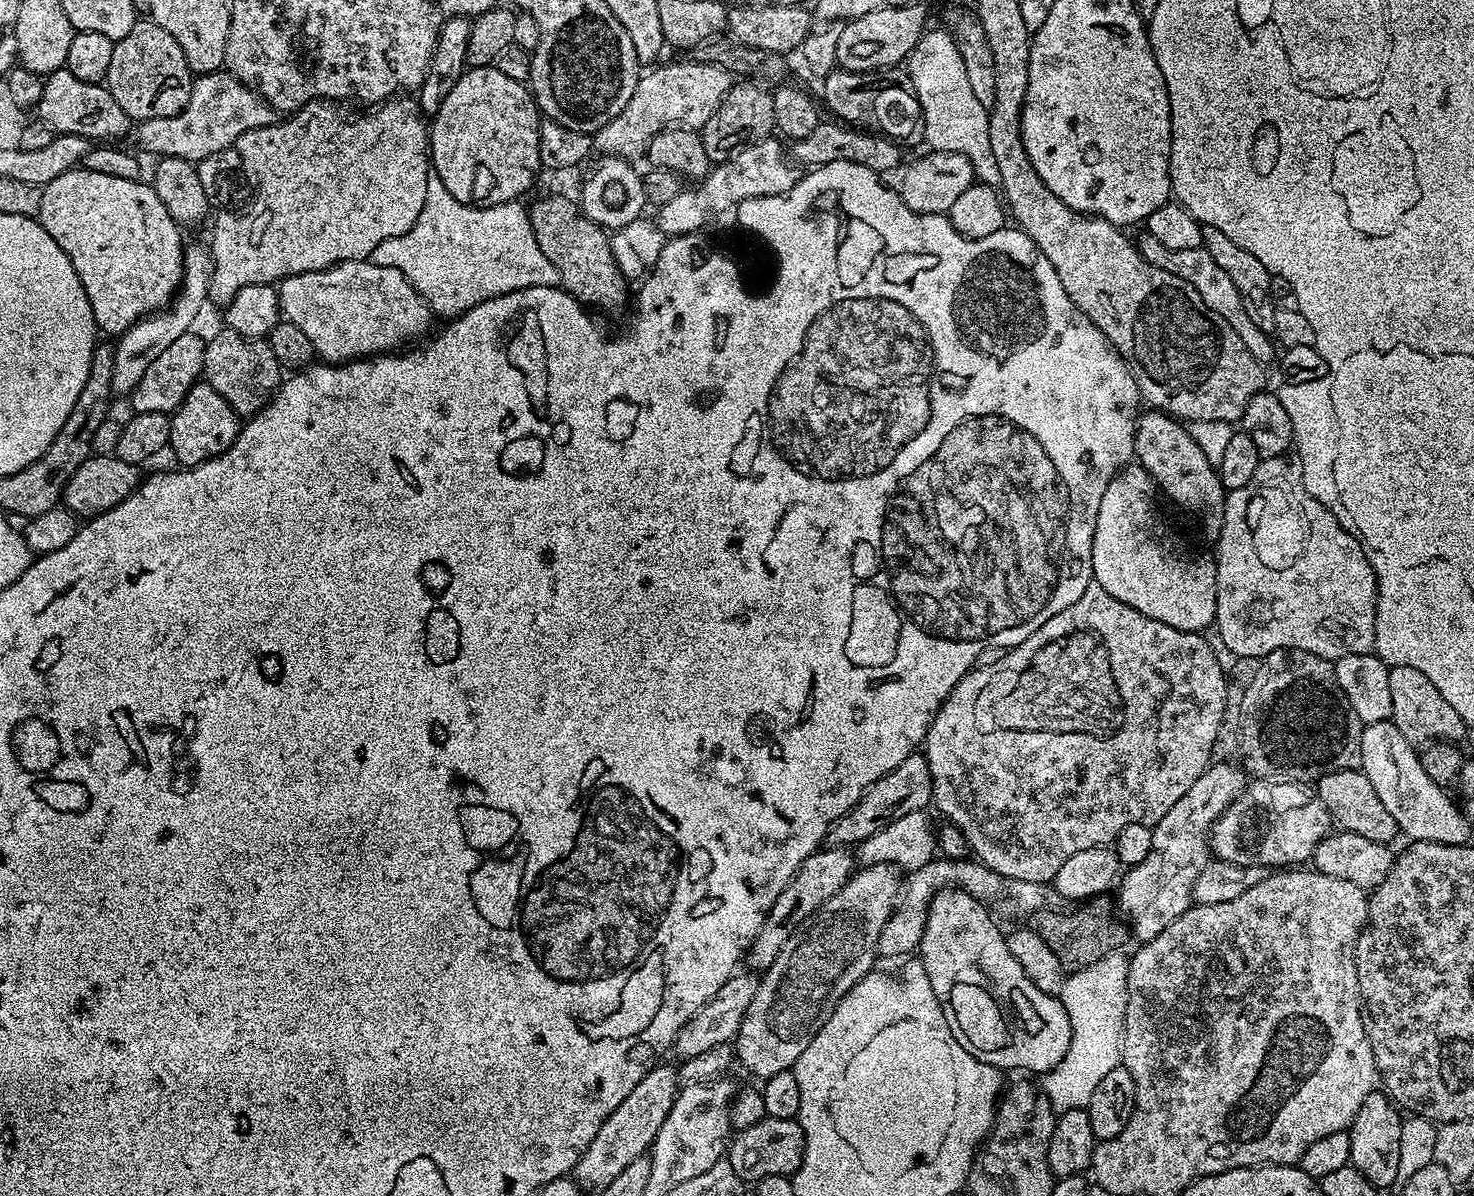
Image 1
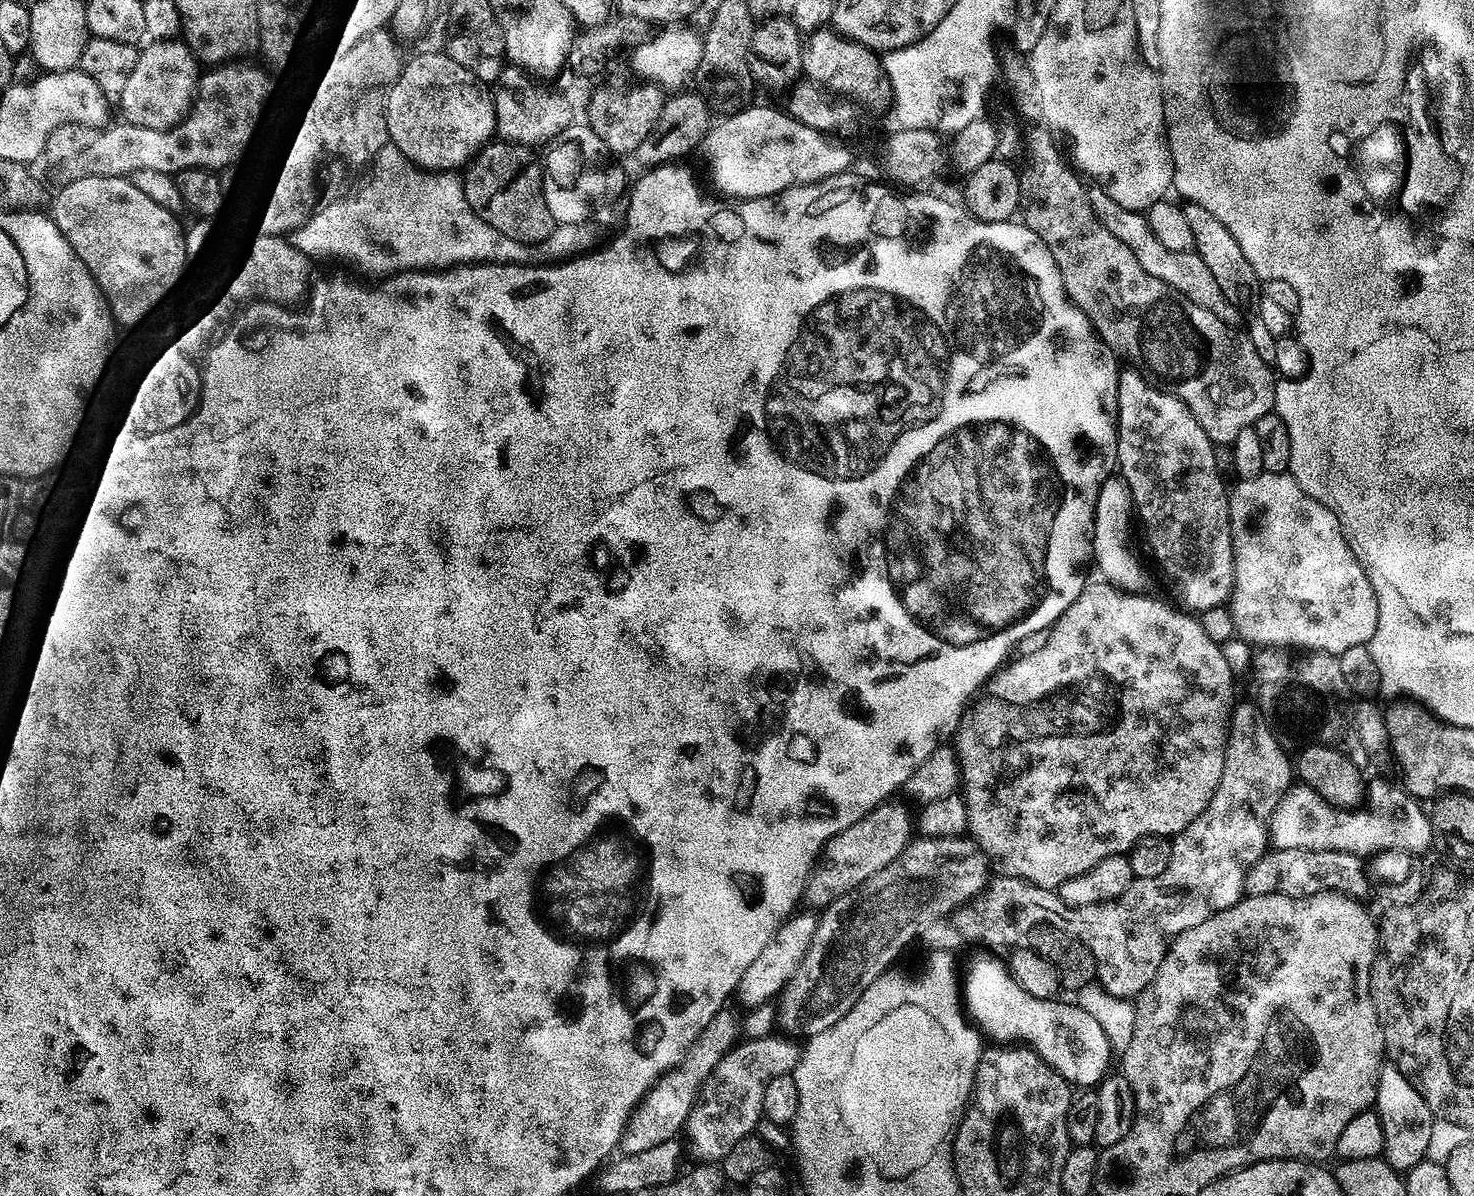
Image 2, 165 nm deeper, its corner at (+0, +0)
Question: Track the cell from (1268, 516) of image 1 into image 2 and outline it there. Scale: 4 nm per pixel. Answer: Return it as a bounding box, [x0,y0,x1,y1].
[1228,472,1378,657]

